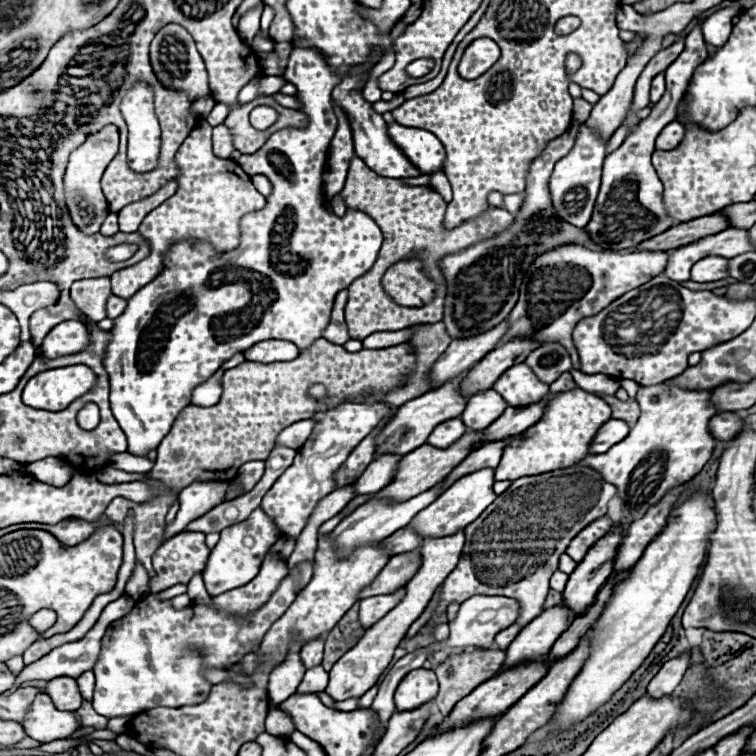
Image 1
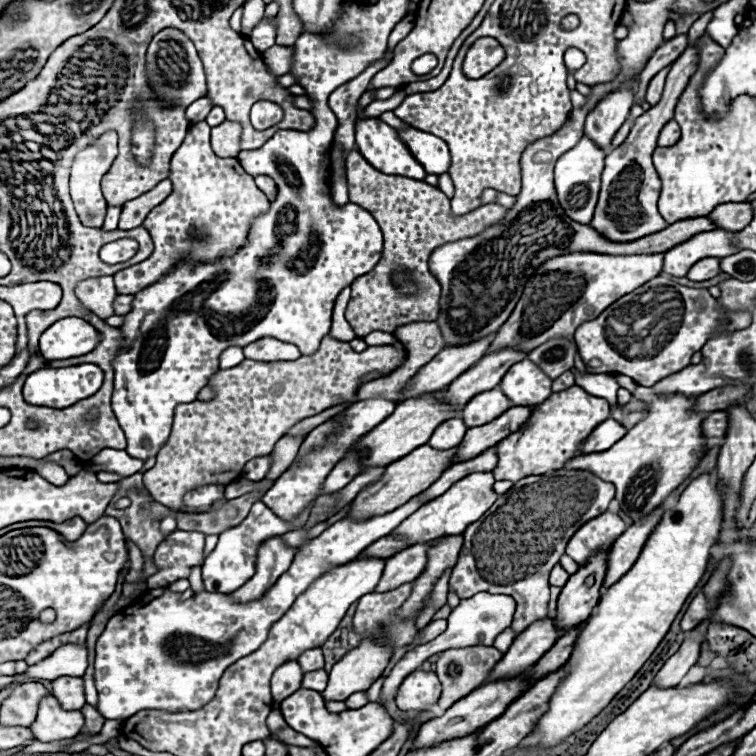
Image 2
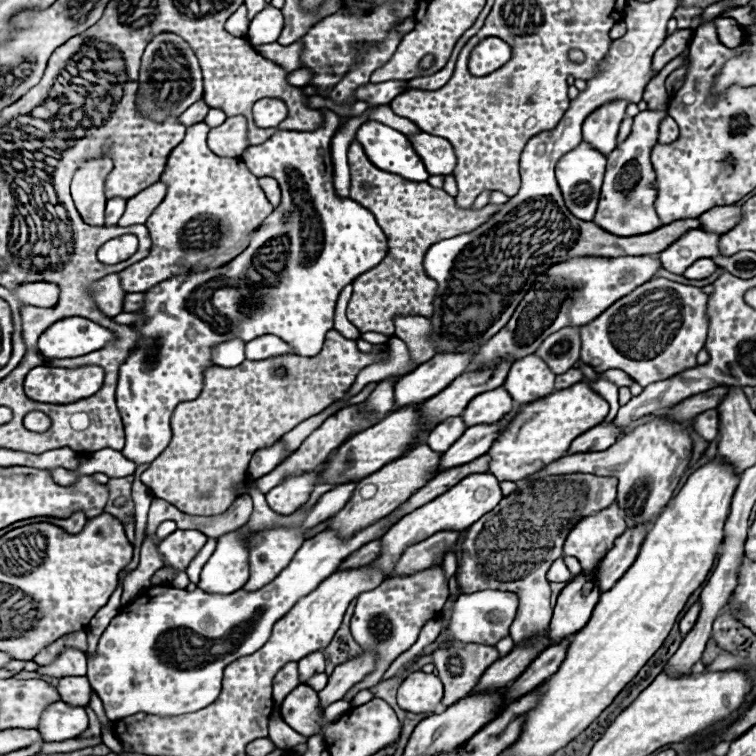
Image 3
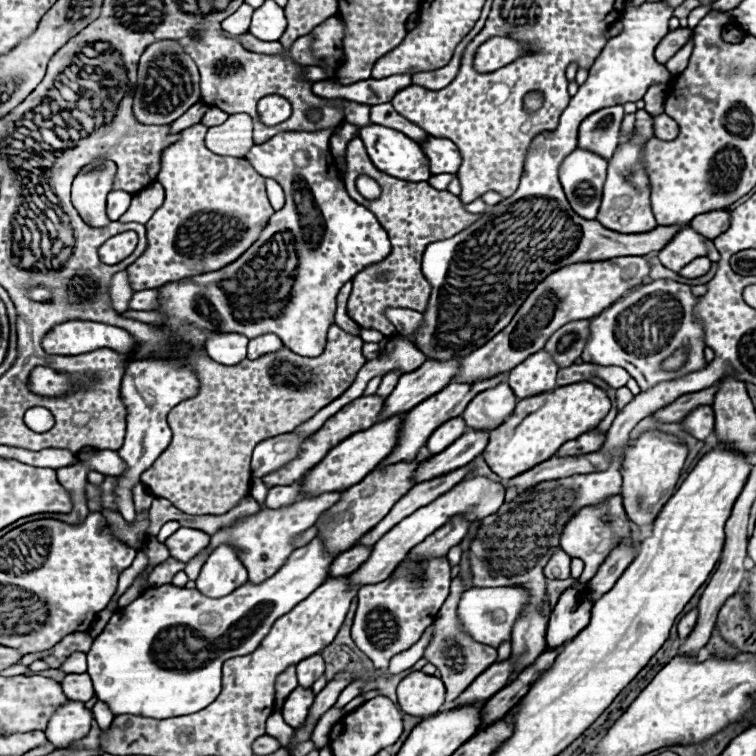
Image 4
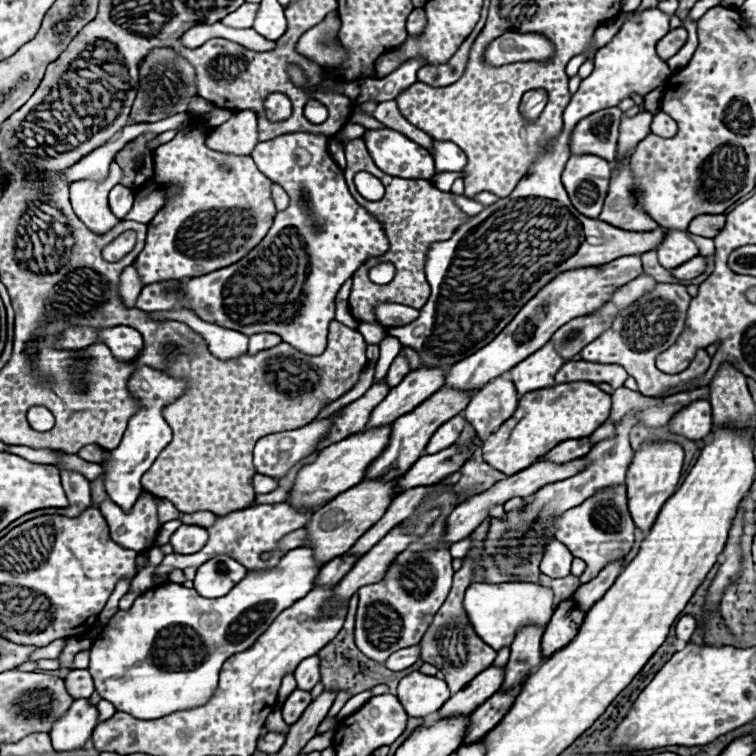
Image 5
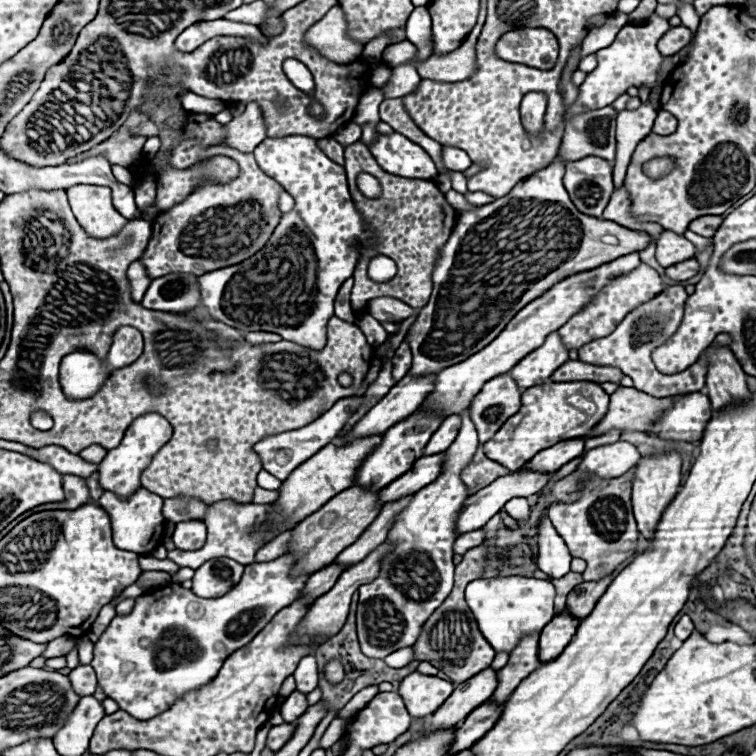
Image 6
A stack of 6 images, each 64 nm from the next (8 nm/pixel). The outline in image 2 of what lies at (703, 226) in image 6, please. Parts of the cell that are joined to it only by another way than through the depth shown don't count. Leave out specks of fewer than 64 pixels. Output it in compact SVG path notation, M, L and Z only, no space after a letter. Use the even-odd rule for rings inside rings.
M748 202L720 204L706 218L710 218L716 228L726 228L728 232L738 232L746 224L750 224L750 204Z

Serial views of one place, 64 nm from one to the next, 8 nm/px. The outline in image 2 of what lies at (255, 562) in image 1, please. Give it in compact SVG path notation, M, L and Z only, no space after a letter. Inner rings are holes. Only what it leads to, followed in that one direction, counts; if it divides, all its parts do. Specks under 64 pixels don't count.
M258 500L254 504L254 508L250 510L250 516L246 516L246 520L242 524L238 524L238 528L230 528L226 532L220 534L220 540L216 544L216 548L210 552L210 556L204 560L202 564L202 580L204 580L204 590L206 592L224 592L230 594L234 590L238 590L242 584L246 584L246 580L250 580L254 576L254 562L256 562L256 548L276 536L276 534L286 534L294 528L302 528L310 516L314 502L294 518L294 522L286 522L282 518L278 518L274 512L270 512L270 508L266 508L266 504L262 500Z

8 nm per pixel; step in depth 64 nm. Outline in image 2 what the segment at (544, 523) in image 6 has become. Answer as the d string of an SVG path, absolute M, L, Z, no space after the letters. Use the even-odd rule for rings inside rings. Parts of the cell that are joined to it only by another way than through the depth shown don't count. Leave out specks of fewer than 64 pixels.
M556 564L556 566L552 568L552 572L550 572L550 584L552 584L552 586L564 586L568 578L570 578L570 574L568 574L560 564Z

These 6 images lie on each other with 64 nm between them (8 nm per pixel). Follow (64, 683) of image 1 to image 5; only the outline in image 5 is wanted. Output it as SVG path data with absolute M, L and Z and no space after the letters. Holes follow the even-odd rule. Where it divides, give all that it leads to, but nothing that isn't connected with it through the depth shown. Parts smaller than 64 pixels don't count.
M88 668L84 670L70 670L70 674L64 678L66 688L74 698L90 698L94 692L94 680Z

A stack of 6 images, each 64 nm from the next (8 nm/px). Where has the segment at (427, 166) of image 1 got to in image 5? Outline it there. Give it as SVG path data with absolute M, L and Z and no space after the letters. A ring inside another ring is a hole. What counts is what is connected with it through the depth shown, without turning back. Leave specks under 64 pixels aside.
M434 142L434 160L436 160L436 173L461 172L468 162L466 154L452 142Z

